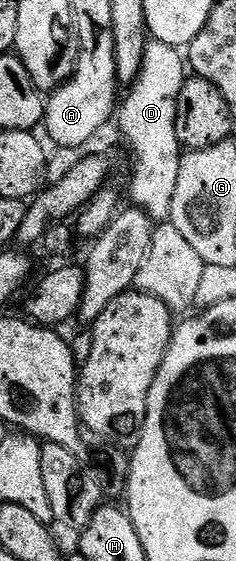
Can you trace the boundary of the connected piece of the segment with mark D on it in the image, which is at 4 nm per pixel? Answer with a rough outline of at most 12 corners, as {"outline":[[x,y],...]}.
{"outline":[[147,42],[116,111],[136,157],[130,201],[169,218],[183,154],[179,48]]}

